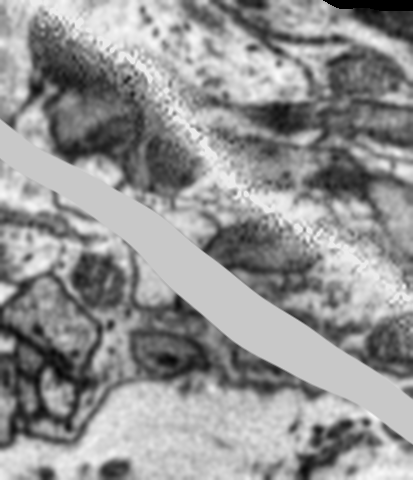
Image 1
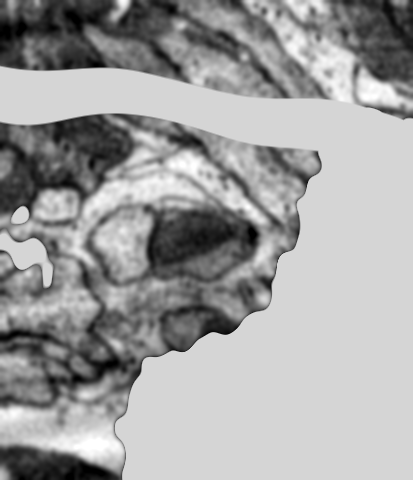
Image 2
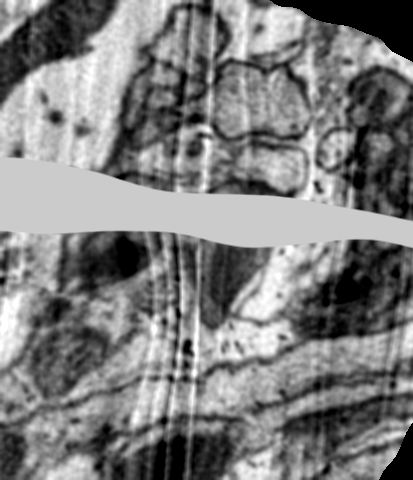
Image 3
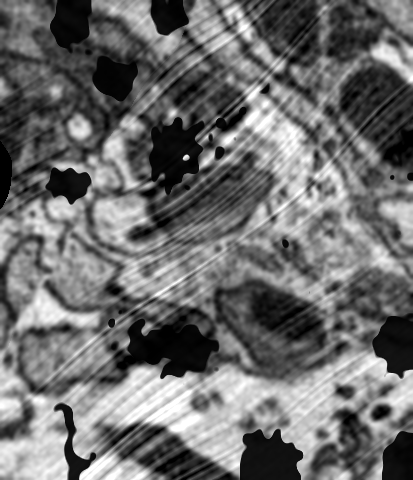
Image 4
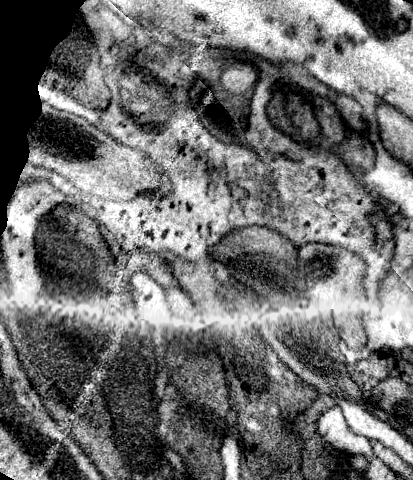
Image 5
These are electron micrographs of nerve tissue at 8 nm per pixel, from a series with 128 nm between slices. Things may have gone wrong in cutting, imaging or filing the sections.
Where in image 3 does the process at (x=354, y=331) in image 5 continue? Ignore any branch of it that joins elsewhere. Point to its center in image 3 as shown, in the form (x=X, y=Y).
(x=339, y=145)

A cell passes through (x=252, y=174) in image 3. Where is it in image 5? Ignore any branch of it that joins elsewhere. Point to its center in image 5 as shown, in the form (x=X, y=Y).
(x=334, y=280)

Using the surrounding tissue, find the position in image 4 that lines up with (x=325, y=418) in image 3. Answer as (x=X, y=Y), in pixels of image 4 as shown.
(x=285, y=22)

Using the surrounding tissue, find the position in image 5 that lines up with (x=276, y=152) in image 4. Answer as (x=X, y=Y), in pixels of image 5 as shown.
(x=179, y=277)

